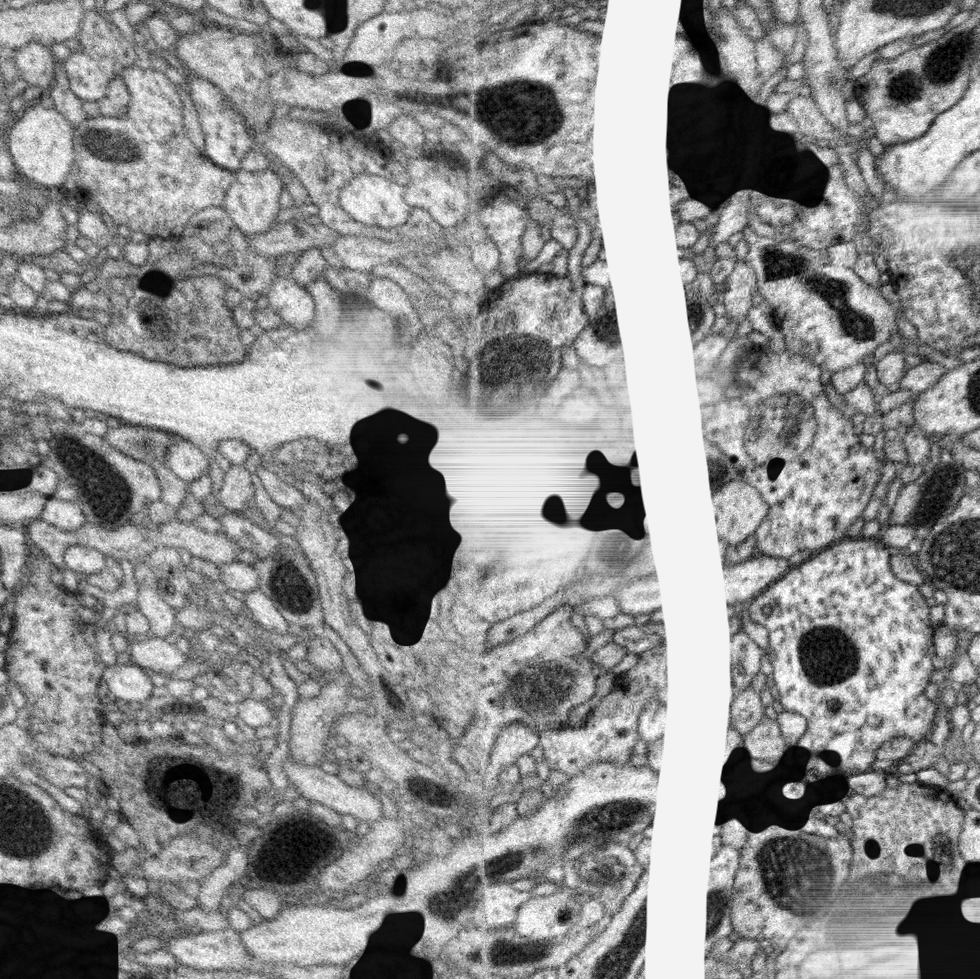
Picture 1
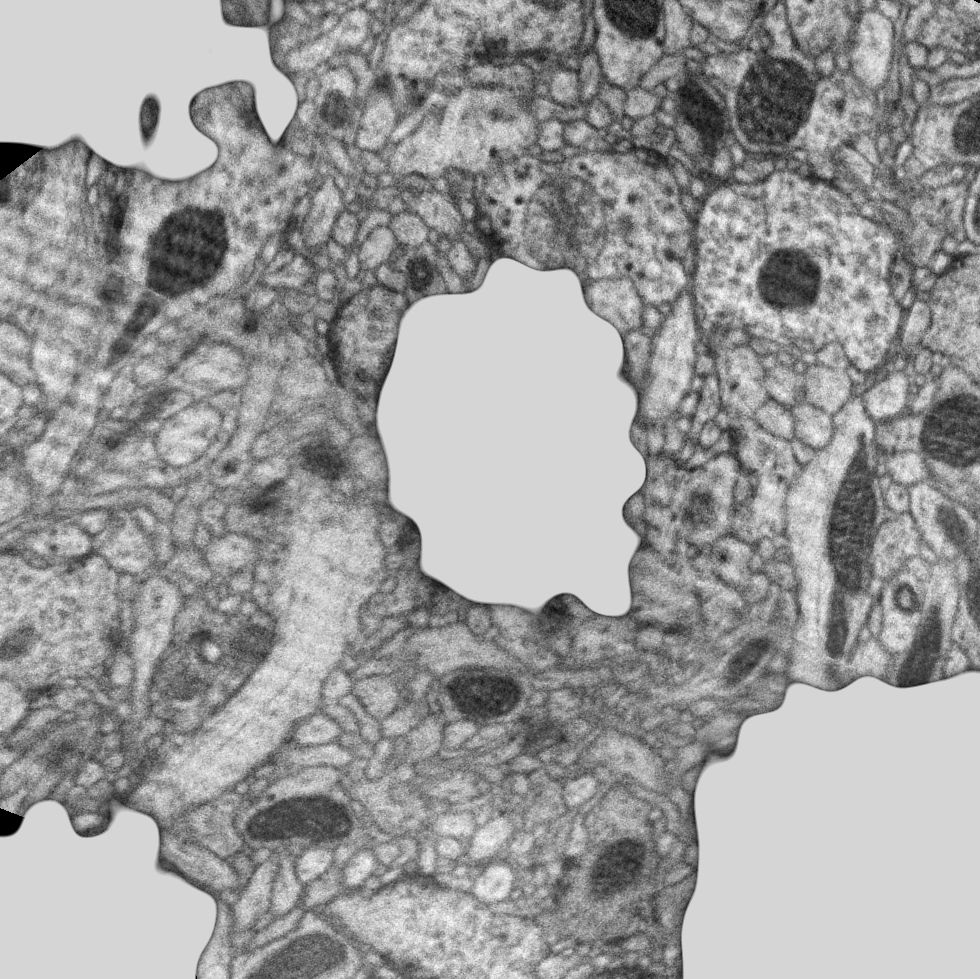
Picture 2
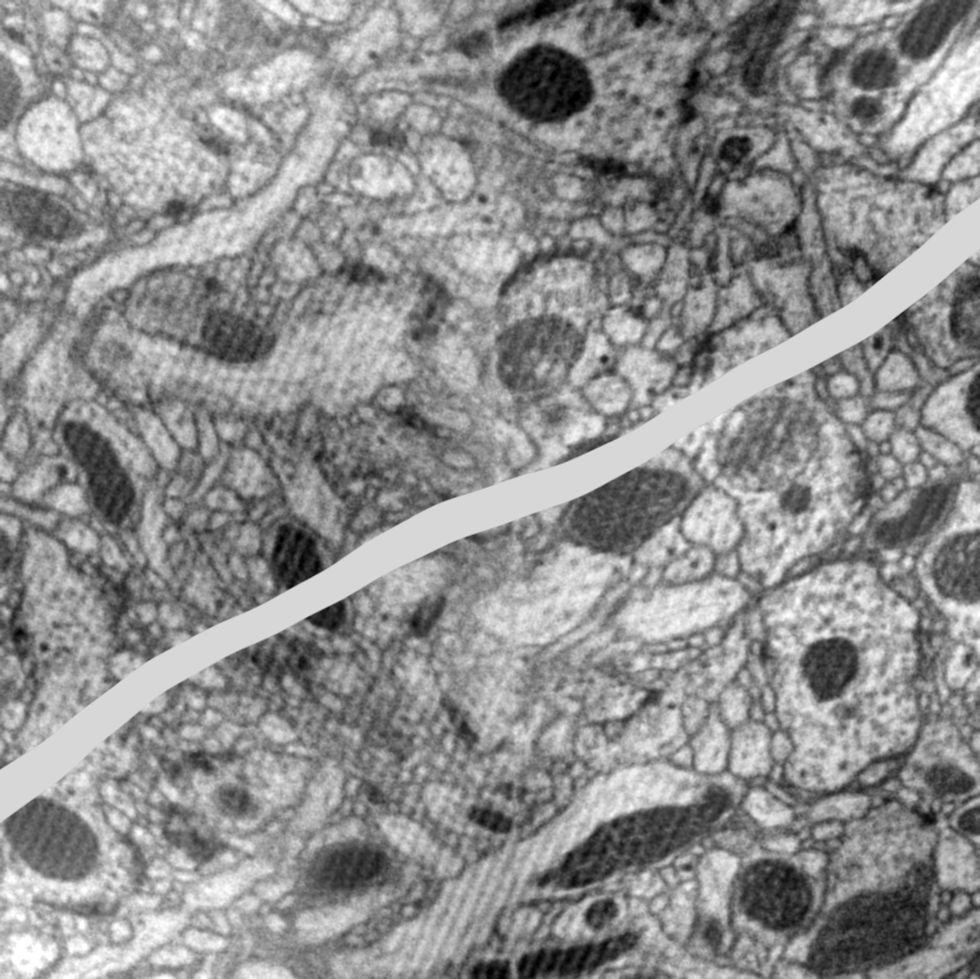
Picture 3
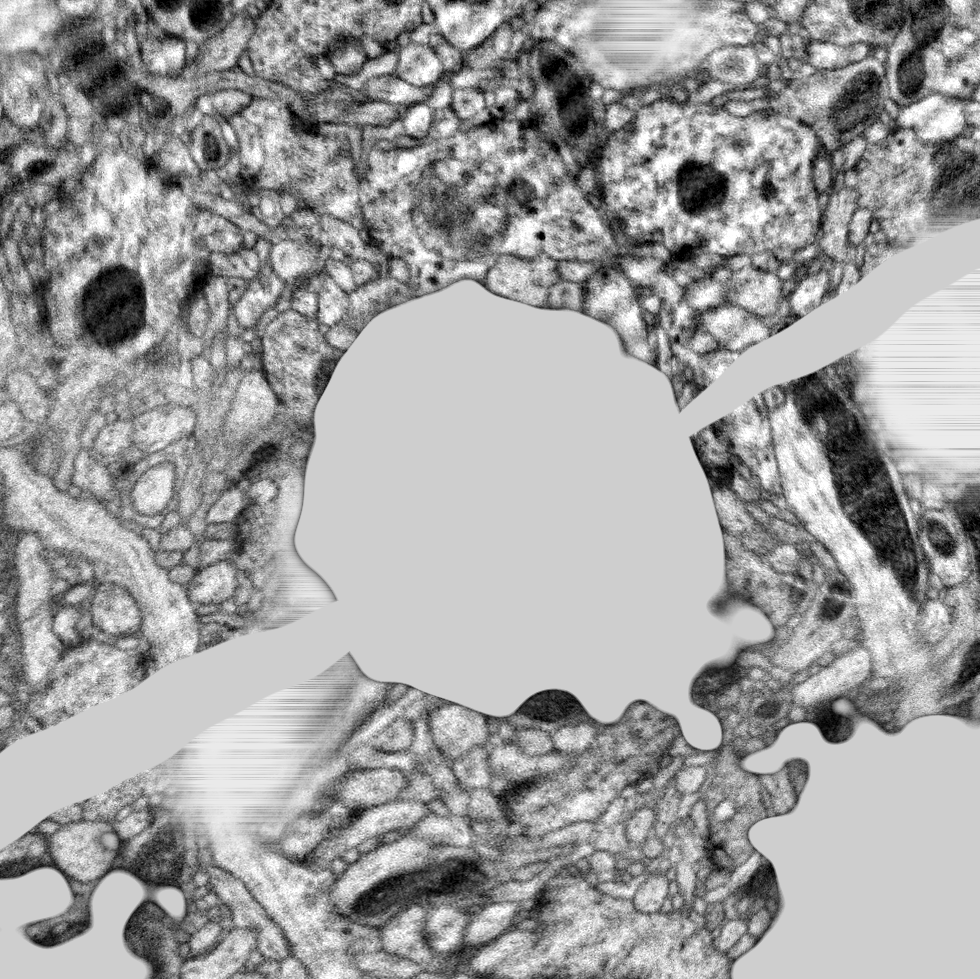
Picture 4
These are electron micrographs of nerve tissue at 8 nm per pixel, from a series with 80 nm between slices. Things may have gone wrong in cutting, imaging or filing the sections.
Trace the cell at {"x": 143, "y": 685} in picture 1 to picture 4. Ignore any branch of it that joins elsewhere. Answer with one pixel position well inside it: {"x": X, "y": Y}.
{"x": 651, "y": 897}

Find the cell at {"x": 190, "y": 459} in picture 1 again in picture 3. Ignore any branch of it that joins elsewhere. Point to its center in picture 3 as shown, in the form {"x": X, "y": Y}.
{"x": 178, "y": 418}

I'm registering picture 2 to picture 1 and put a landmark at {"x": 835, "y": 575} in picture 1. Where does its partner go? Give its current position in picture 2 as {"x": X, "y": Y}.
{"x": 724, "y": 237}

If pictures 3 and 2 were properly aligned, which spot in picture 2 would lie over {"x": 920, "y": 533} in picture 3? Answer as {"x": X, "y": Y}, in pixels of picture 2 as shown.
{"x": 716, "y": 132}

